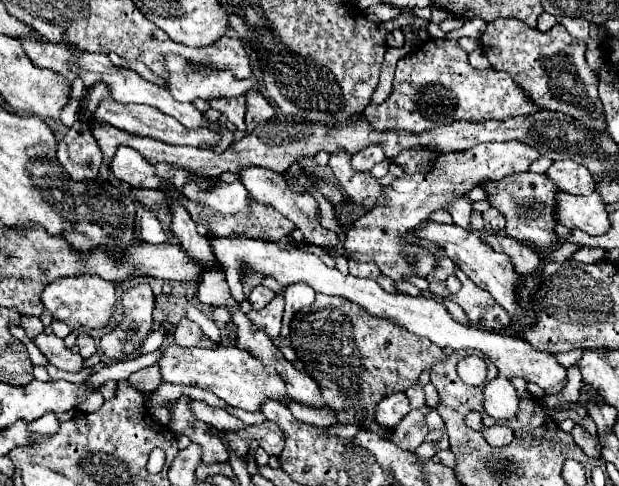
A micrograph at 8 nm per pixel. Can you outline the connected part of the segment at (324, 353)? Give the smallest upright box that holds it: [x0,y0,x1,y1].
[290,294,446,440]

